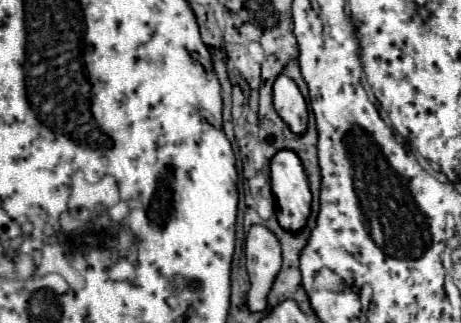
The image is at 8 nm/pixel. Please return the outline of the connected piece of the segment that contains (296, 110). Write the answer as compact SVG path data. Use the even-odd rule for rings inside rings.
M281 72L273 84L273 104L277 114L295 134L305 132L307 104L297 84L285 72Z

